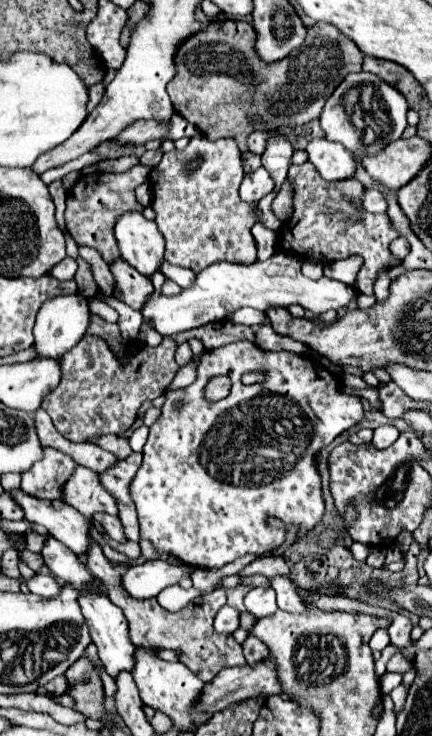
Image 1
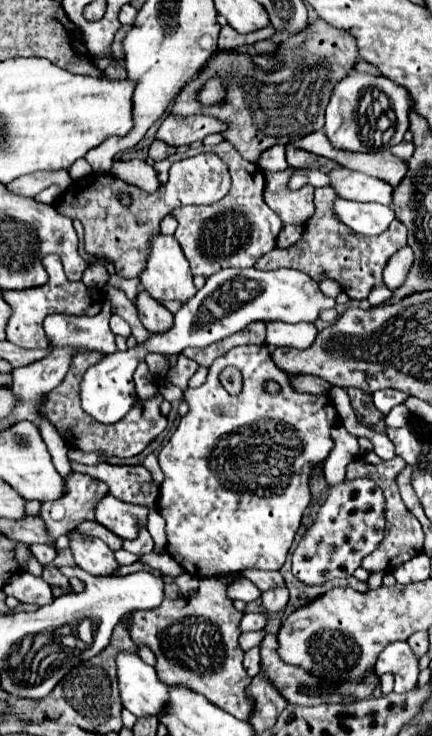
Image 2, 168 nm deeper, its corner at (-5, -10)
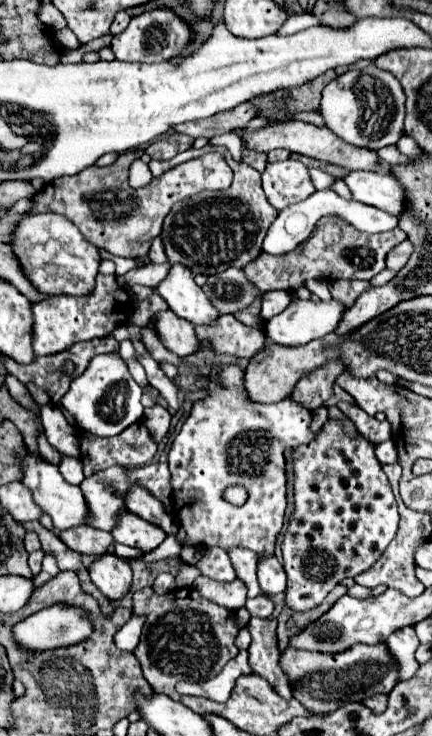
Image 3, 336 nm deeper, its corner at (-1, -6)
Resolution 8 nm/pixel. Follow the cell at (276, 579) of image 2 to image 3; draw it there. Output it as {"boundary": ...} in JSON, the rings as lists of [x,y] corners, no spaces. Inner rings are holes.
{"boundary":[[[232,547],[228,551],[228,555],[230,555],[232,567],[234,567],[238,579],[248,587],[248,597],[256,597],[260,593],[258,579],[256,579],[256,559],[258,559],[258,555],[250,549],[244,549],[244,547]]]}

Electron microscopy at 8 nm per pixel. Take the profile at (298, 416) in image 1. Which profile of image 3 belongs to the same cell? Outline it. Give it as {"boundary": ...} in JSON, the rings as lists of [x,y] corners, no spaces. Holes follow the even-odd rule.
{"boundary":[[[224,365],[220,369],[220,381],[208,385],[208,397],[192,407],[190,417],[182,425],[182,431],[172,443],[168,453],[168,465],[172,473],[174,487],[174,515],[178,523],[186,529],[186,545],[194,547],[246,547],[254,553],[274,553],[276,537],[284,525],[286,511],[286,461],[284,449],[298,447],[314,439],[308,425],[312,413],[298,407],[292,399],[284,399],[272,405],[254,403],[246,399],[242,387],[242,371],[238,365]],[[228,485],[244,485],[248,489],[248,501],[242,507],[234,507],[222,499]]]}

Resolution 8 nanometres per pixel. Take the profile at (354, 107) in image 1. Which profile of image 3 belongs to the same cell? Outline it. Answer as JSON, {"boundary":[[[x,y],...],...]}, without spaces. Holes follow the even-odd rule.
{"boundary":[[[368,65],[362,71],[348,71],[328,83],[322,91],[320,113],[326,127],[340,139],[378,151],[380,147],[396,145],[404,135],[404,101],[406,95],[398,79],[390,71],[382,71],[376,65]]]}

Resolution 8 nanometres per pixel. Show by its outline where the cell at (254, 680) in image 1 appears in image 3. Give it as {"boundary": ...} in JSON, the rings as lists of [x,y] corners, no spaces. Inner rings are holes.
{"boundary":[[[356,643],[342,653],[318,653],[318,651],[300,651],[288,647],[282,653],[282,669],[290,675],[294,697],[304,703],[314,713],[336,711],[342,705],[356,701],[360,703],[366,695],[390,693],[400,681],[398,665],[386,643],[362,645]]]}

